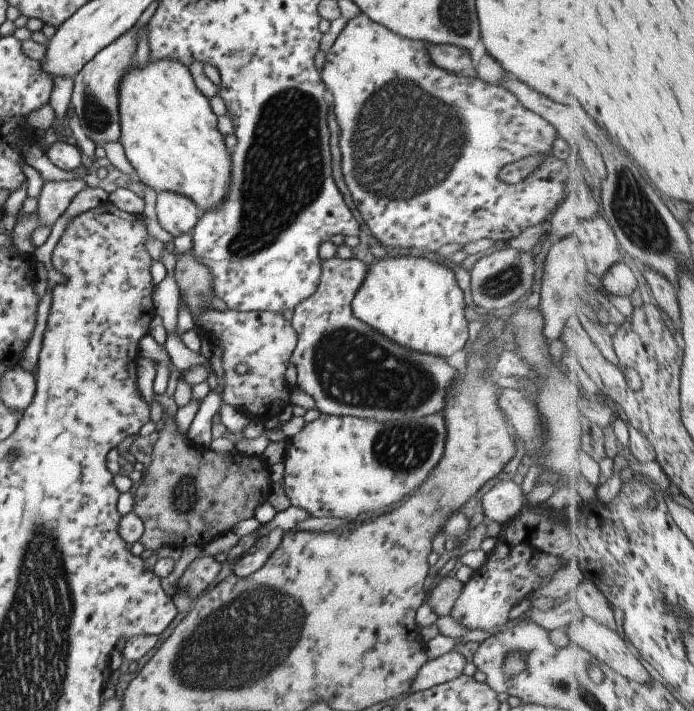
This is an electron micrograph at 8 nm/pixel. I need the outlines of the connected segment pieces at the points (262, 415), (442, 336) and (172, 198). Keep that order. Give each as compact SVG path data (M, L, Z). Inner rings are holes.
M210 306L200 314L194 325L202 337L215 337L223 344L221 361L225 382L222 390L224 402L250 416L252 421L264 422L266 419L278 417L290 404L292 391L284 380L284 372L298 342L298 334L291 322L282 313L270 310L240 312L227 308L219 311ZM238 364L246 364L248 372L244 376L238 374Z
M387 254L368 263L374 265L368 265L366 278L352 301L352 314L358 320L368 324L372 330L380 332L390 342L400 344L404 348L408 347L420 354L442 356L447 359L449 355L456 354L464 345L468 345L469 322L464 314L469 302L464 298L464 292L456 282L456 276L450 270L449 264L445 261L440 263L440 258L433 261L421 256Z
M159 192L156 200L156 216L160 226L174 237L191 233L203 212L198 206L181 194Z

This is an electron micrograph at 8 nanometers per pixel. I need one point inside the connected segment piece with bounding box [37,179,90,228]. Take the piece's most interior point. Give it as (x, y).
(54, 198)

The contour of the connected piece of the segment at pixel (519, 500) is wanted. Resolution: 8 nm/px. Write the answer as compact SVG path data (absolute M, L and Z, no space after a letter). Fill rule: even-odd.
M508 479L500 481L486 492L478 506L485 522L495 521L502 524L516 517L523 504L526 504L526 498L522 488L512 479Z

